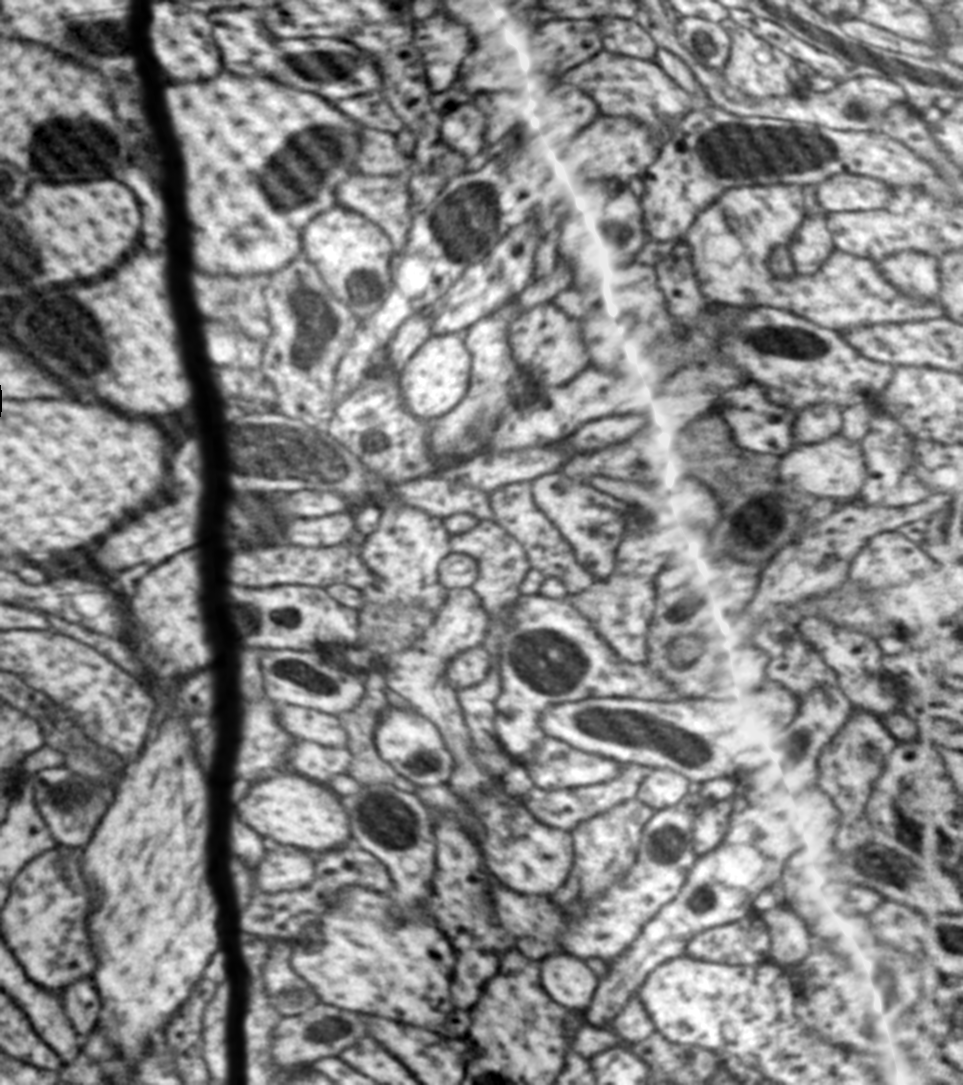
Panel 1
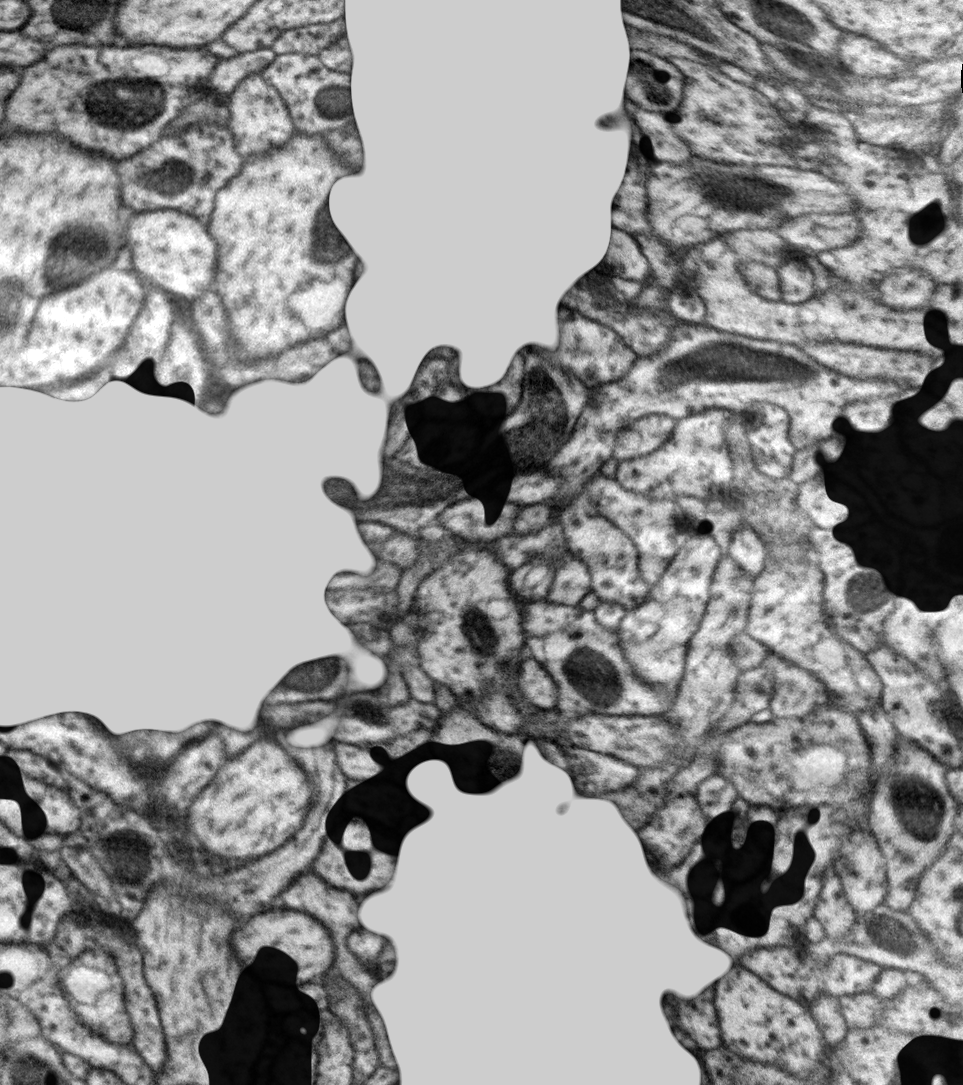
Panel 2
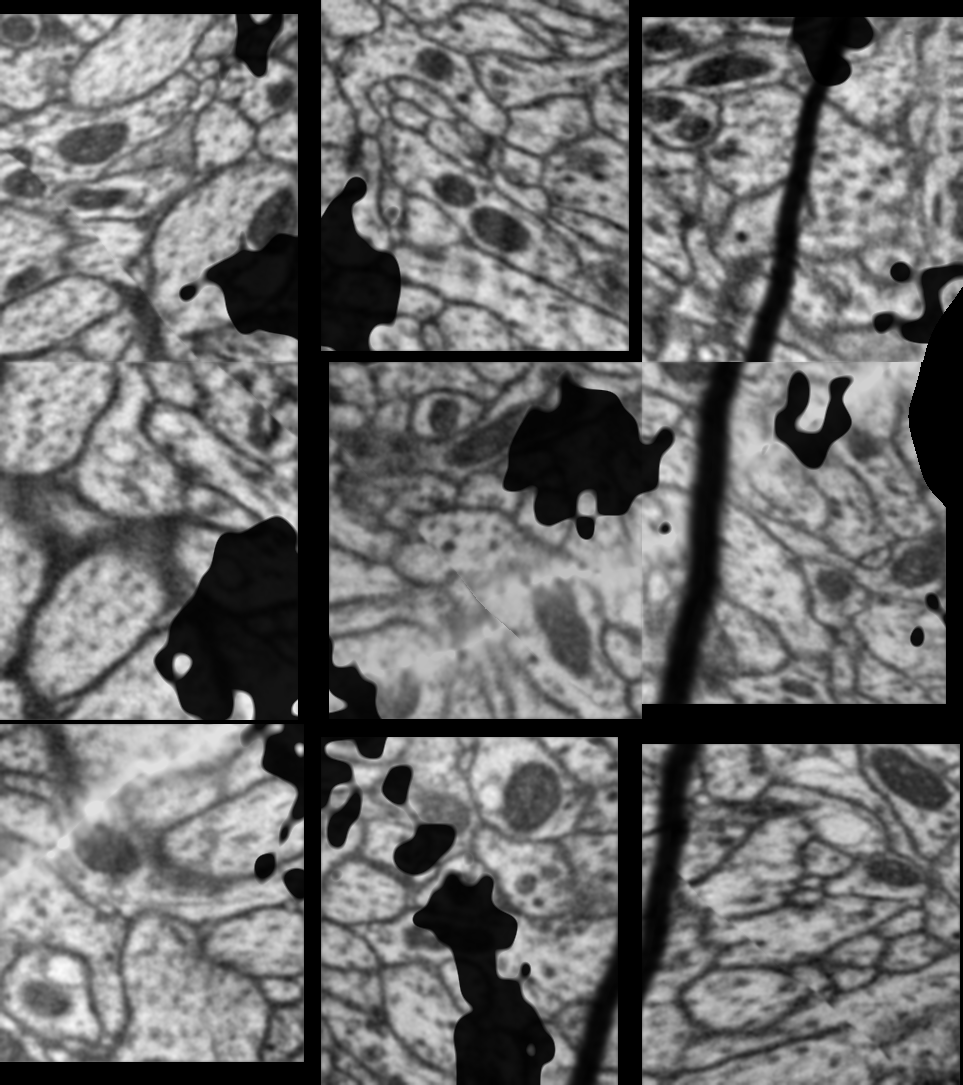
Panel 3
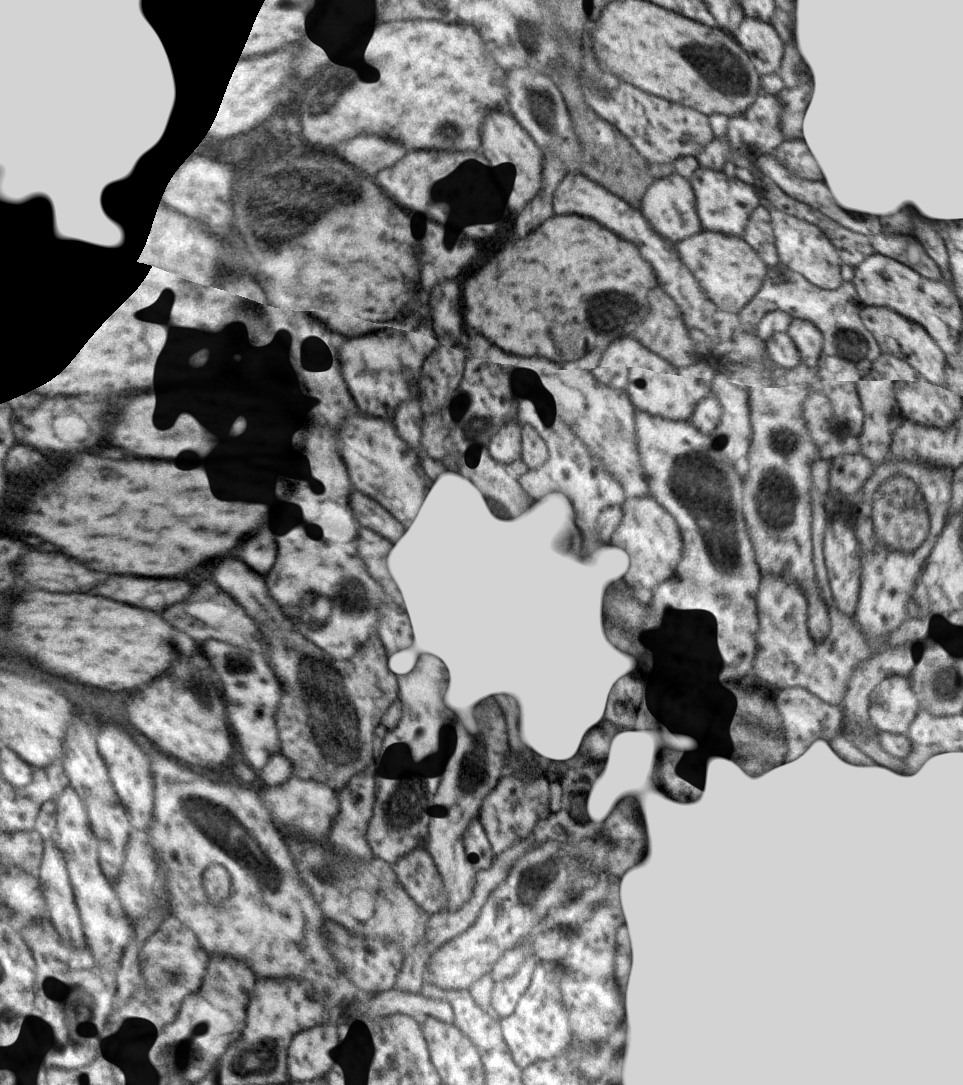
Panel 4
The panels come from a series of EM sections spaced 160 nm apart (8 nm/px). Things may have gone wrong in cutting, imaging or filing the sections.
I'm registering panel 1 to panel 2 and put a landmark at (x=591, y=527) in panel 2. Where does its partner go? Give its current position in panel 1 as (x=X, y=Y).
(x=522, y=523)

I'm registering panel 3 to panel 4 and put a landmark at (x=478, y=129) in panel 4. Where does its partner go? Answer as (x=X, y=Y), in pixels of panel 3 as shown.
(x=34, y=270)

